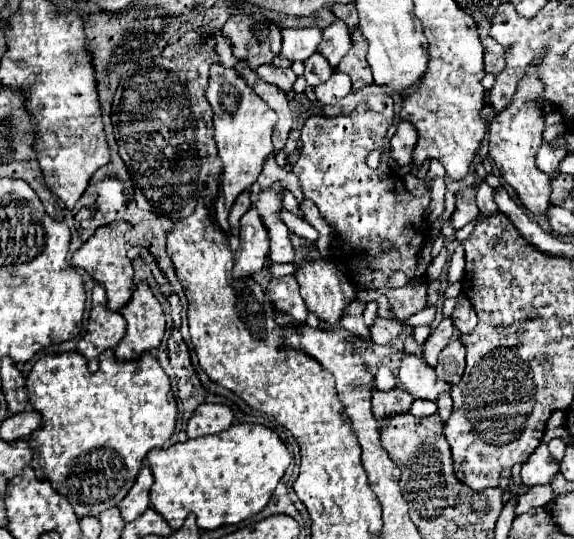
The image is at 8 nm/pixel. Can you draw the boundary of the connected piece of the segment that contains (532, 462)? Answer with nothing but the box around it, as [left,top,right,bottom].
[520,444,558,486]

